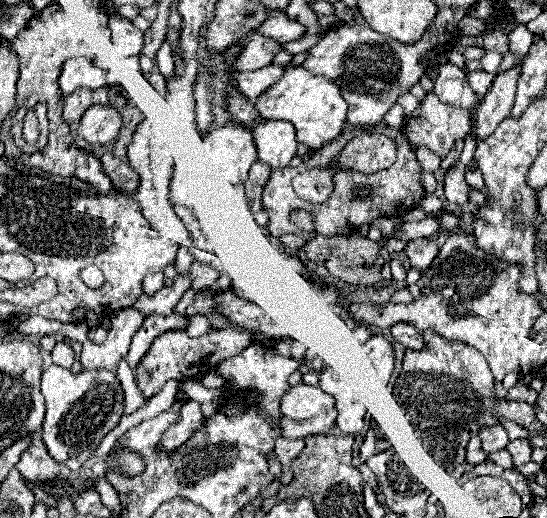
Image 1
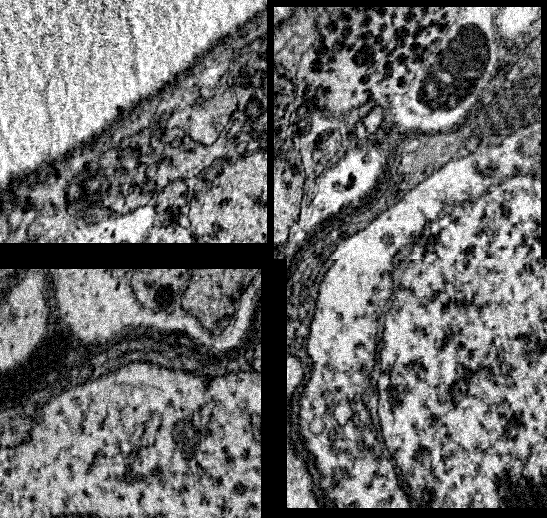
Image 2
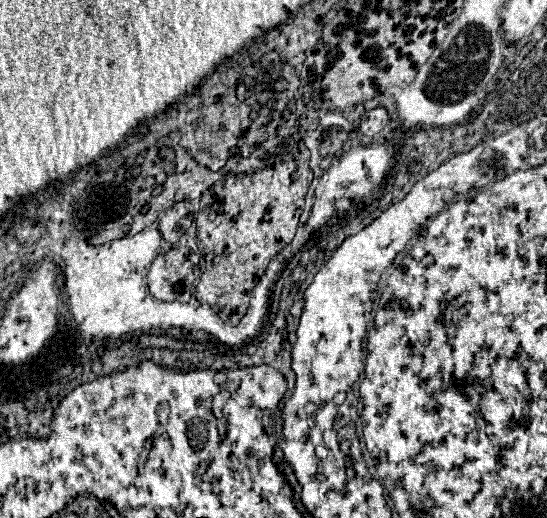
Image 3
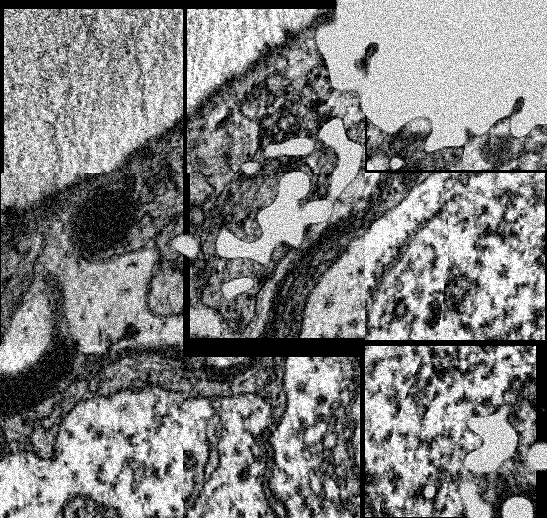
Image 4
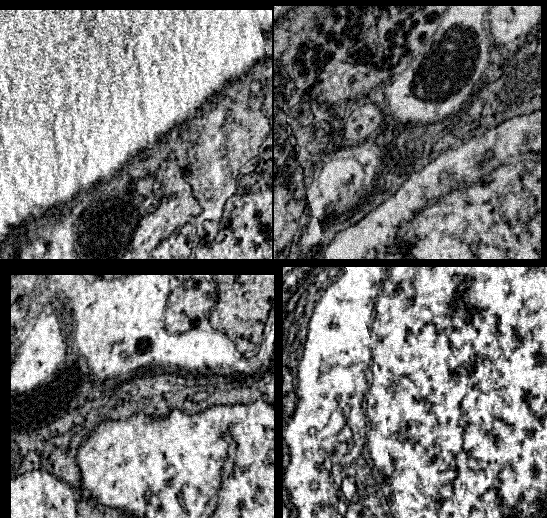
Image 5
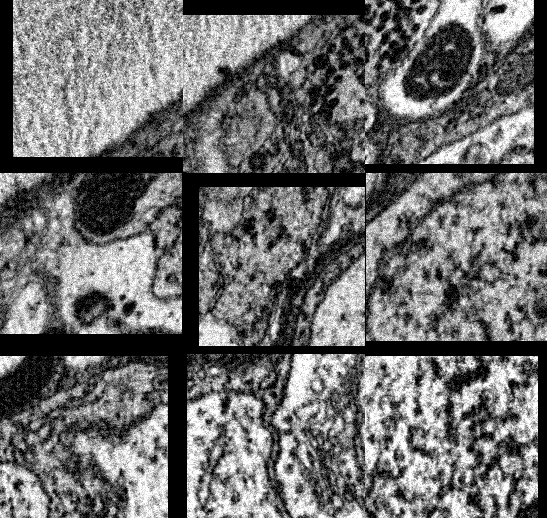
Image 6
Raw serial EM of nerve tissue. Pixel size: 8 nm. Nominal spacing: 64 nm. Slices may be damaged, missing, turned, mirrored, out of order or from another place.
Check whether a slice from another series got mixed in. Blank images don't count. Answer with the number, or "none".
1

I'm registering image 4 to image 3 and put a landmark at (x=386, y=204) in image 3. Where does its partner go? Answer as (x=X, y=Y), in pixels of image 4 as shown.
(x=382, y=209)

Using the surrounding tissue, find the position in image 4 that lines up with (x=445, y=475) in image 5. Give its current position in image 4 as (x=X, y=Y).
(x=429, y=465)

